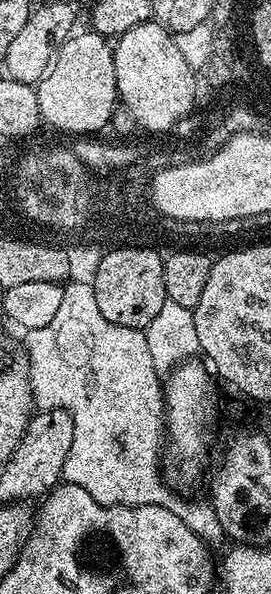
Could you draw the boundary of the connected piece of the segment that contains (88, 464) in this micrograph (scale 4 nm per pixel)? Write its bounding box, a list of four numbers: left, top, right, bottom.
[26,282,225,547]

